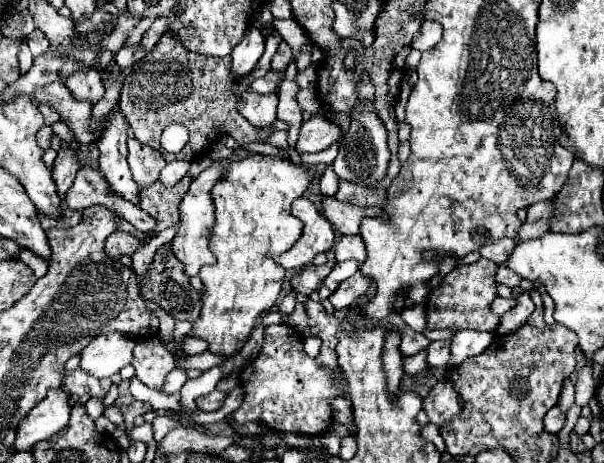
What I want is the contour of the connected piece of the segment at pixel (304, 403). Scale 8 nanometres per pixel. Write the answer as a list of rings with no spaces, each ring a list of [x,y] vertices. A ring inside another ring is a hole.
[[[286,323],[266,327],[264,347],[260,355],[242,369],[240,383],[244,389],[244,401],[240,409],[228,415],[228,421],[234,425],[256,421],[272,431],[300,435],[322,435],[332,425],[330,399],[342,397],[342,389],[346,385],[340,369],[320,365],[316,357],[306,355],[302,337]],[[336,377],[340,377],[340,381]]]

